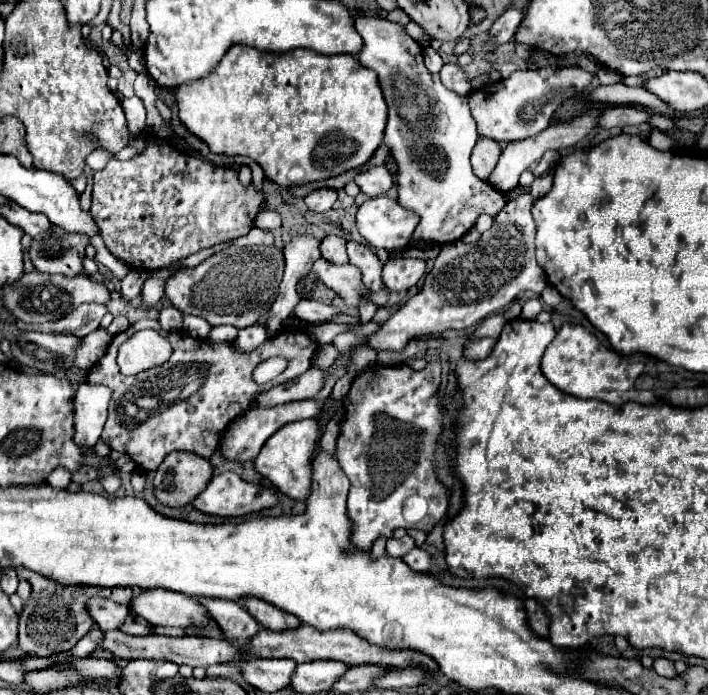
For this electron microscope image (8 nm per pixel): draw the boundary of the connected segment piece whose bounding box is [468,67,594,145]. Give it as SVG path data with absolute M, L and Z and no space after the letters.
M562 67L558 71L554 69L528 69L528 71L516 71L512 73L508 79L496 83L496 85L488 85L488 87L480 87L476 91L472 91L468 95L468 103L470 103L470 111L478 123L478 133L480 135L488 135L490 139L498 141L500 145L512 143L512 141L520 141L526 139L528 135L538 135L540 131L544 131L550 125L550 117L556 111L556 107L574 97L576 91L584 91L594 79L594 73L588 73L580 67Z

